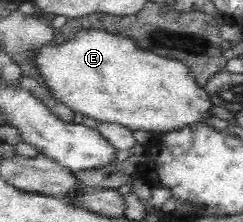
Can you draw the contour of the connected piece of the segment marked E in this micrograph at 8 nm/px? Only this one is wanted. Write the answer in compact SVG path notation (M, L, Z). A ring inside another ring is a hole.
M81 28L63 42L55 44L49 41L35 47L30 52L30 62L51 96L73 112L94 118L98 123L120 124L131 131L145 131L156 135L180 130L183 126L193 126L193 123L206 122L212 116L213 105L209 103L207 92L197 85L183 62L147 52L139 48L133 38L121 34L111 34L99 28Z

